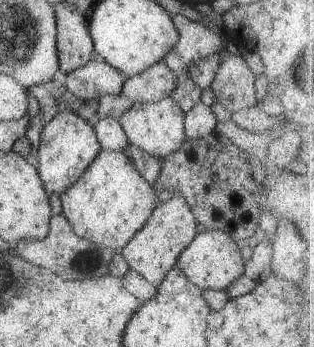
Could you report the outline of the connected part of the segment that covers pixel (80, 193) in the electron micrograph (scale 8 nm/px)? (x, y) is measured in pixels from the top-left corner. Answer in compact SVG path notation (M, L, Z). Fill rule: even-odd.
M101 149L80 179L59 196L63 215L74 233L115 253L128 245L160 203L152 185L142 178L124 150Z

